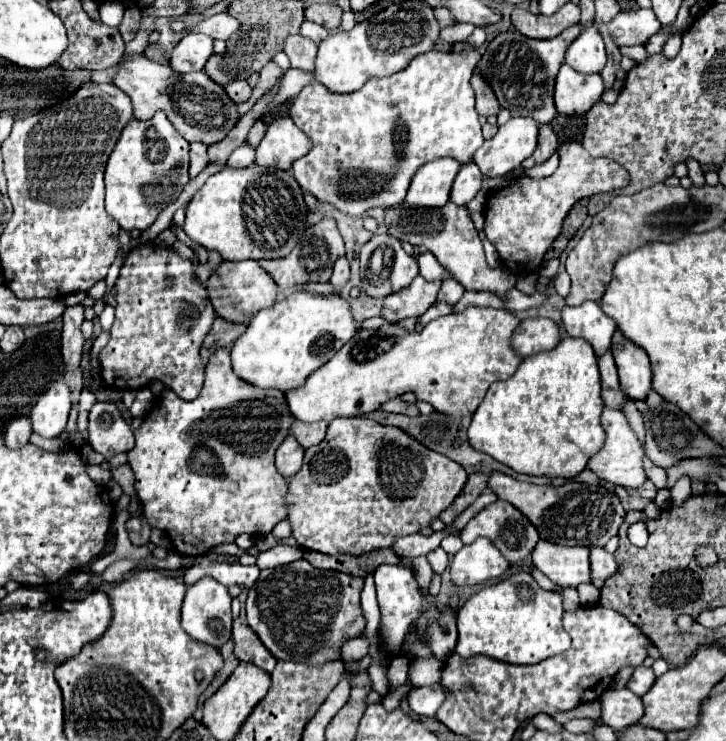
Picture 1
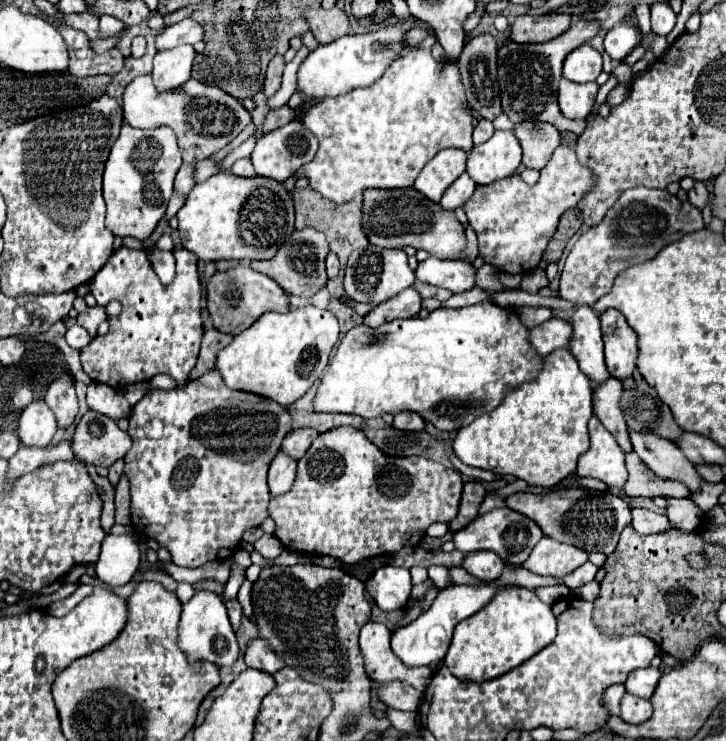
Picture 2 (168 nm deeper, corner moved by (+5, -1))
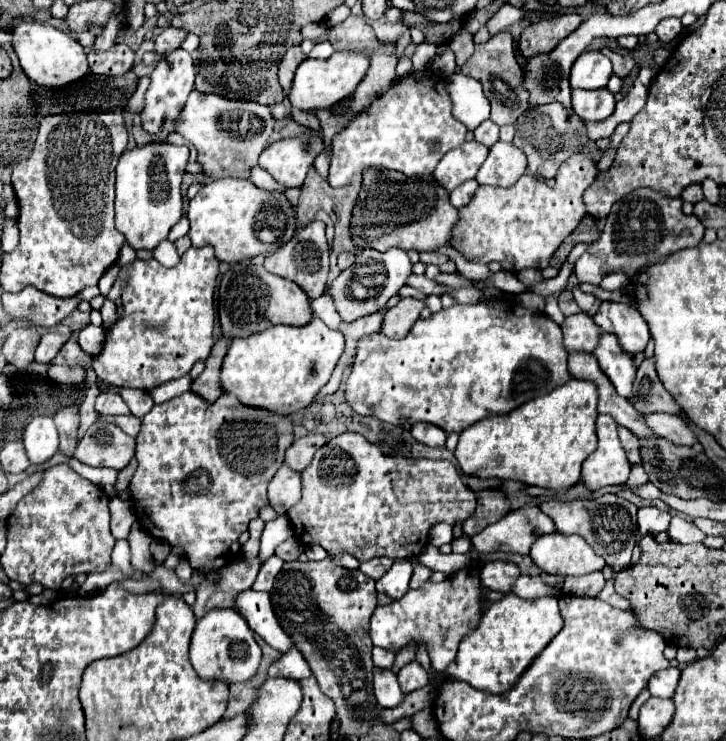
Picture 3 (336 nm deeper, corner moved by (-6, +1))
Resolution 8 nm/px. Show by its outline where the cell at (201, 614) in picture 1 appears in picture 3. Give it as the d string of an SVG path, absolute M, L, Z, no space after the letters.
M234 609L208 611L194 629L189 645L189 659L196 675L204 681L224 681L228 685L248 681L256 675L262 661L262 649L258 647L248 623Z

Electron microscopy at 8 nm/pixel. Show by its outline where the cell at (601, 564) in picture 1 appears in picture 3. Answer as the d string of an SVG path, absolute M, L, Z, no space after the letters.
M594 571L580 577L568 577L562 585L562 593L566 595L584 595L584 597L598 597L604 587L602 571Z

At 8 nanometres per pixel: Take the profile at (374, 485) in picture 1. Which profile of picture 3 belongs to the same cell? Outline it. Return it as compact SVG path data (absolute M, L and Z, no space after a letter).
M342 433L338 437L334 437L330 443L326 443L324 447L320 447L320 451L316 451L316 457L312 459L312 463L308 465L308 469L304 471L302 475L302 499L288 511L288 519L292 521L292 527L294 527L294 537L304 545L322 545L328 555L342 555L342 553L348 553L352 557L356 557L358 561L368 561L368 559L374 559L374 557L388 557L392 561L398 561L398 559L412 559L412 557L418 557L426 545L428 545L428 531L436 525L436 523L442 523L446 521L448 525L454 525L454 523L460 523L460 521L466 521L476 509L476 493L470 491L462 479L460 479L460 473L458 469L454 467L454 463L450 461L430 461L430 459L404 459L404 457L384 457L380 453L380 449L376 449L376 445L368 443L360 433Z

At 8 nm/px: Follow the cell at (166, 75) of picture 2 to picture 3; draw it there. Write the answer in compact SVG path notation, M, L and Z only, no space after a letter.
M176 49L170 55L164 55L154 71L150 73L150 85L144 95L144 109L140 113L142 119L142 129L148 131L152 137L150 143L166 143L166 137L176 131L176 121L180 121L180 111L194 89L194 77L196 77L196 65L192 61L192 55L184 49Z

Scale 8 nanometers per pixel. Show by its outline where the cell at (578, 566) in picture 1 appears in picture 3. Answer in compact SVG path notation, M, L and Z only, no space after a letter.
M552 533L540 537L530 551L532 561L550 575L586 575L604 569L604 559L580 535Z

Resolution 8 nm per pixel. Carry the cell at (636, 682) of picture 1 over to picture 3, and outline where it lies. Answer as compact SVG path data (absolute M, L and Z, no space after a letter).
M668 667L668 669L656 673L656 675L650 679L648 691L650 691L654 697L672 697L674 691L676 691L678 679L680 679L680 669L678 669L678 667Z

